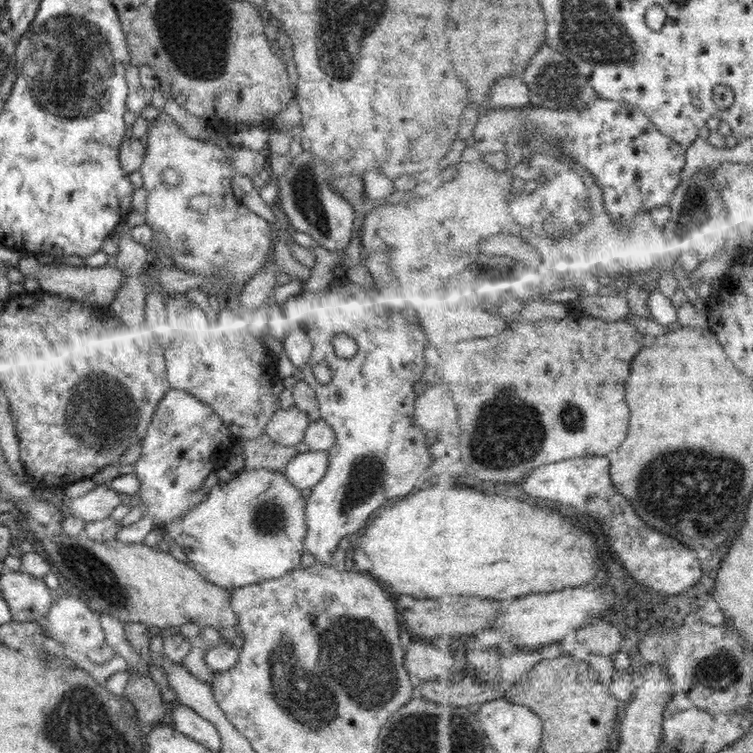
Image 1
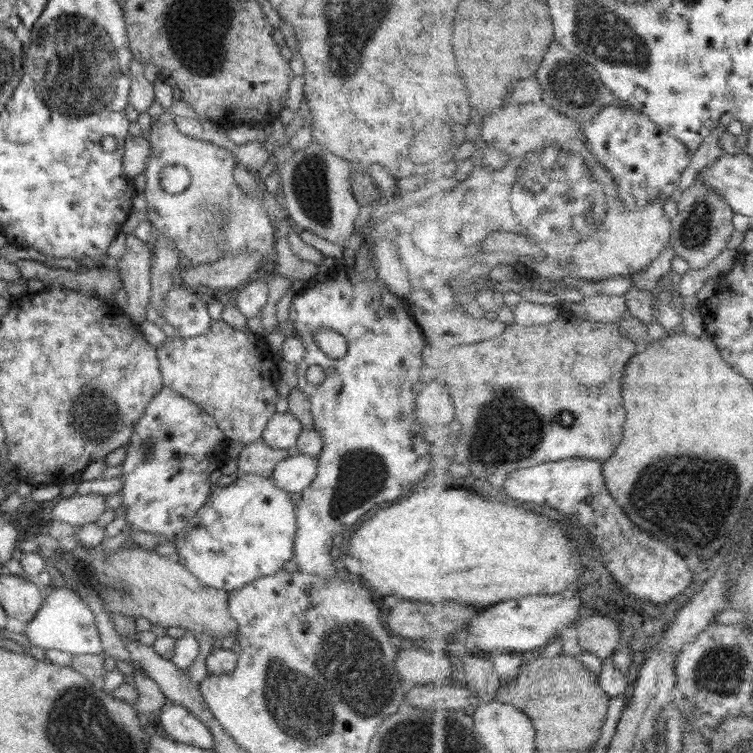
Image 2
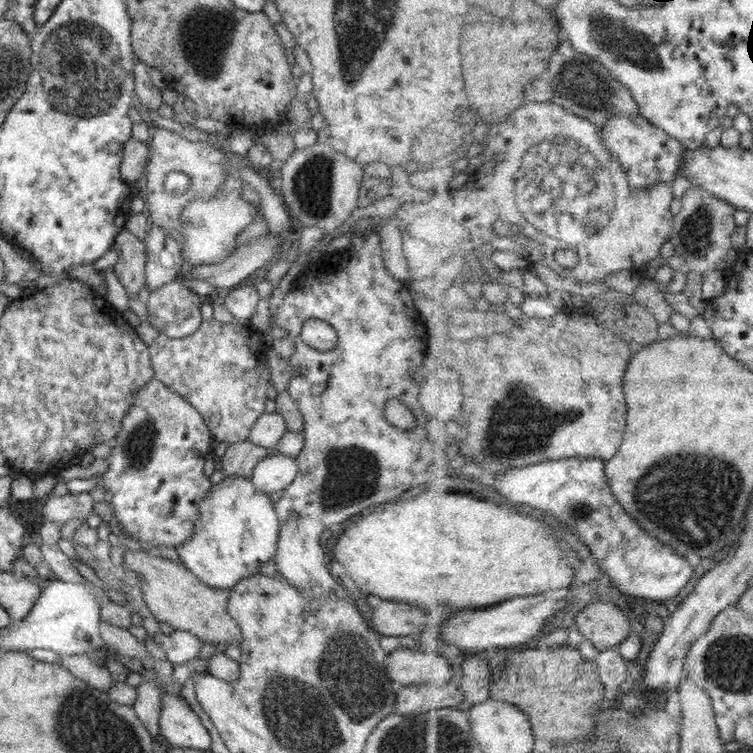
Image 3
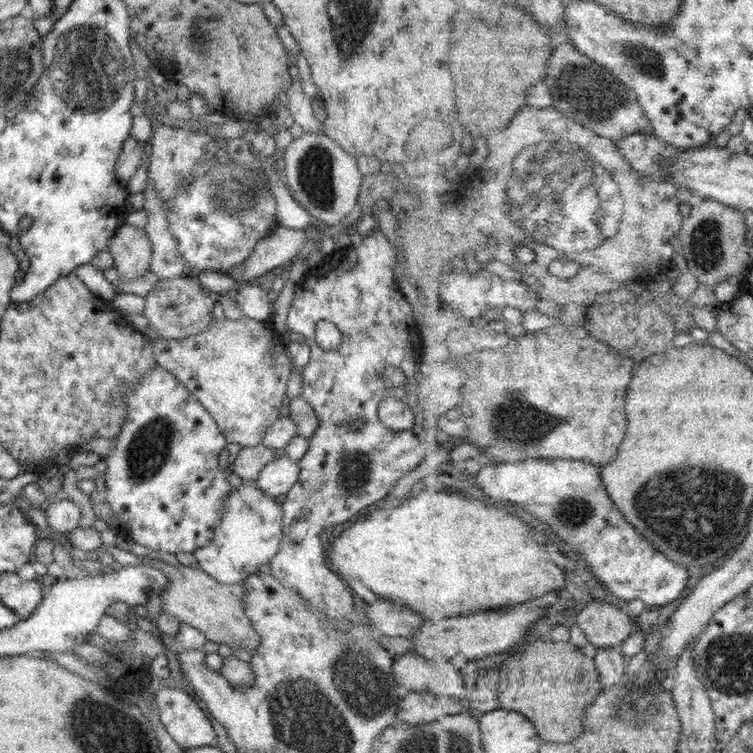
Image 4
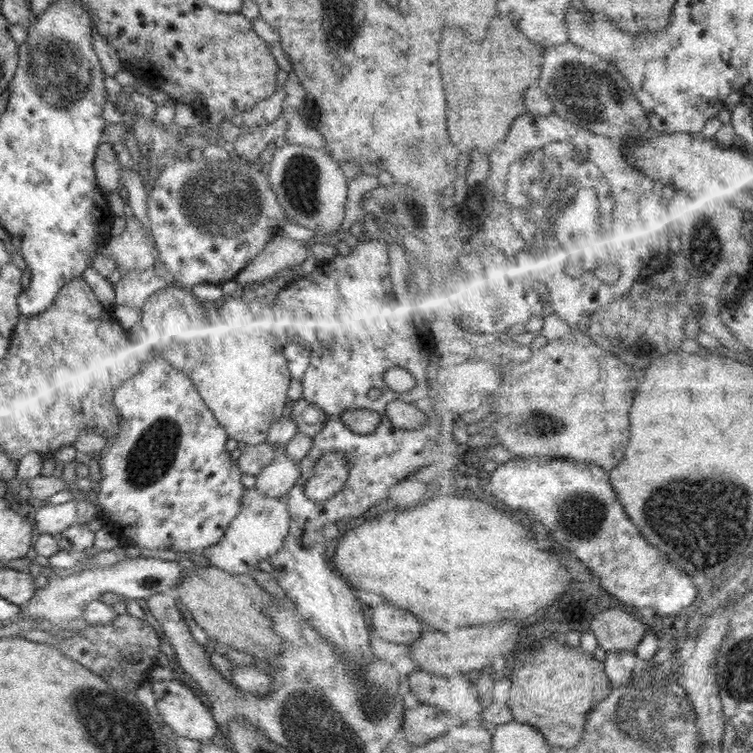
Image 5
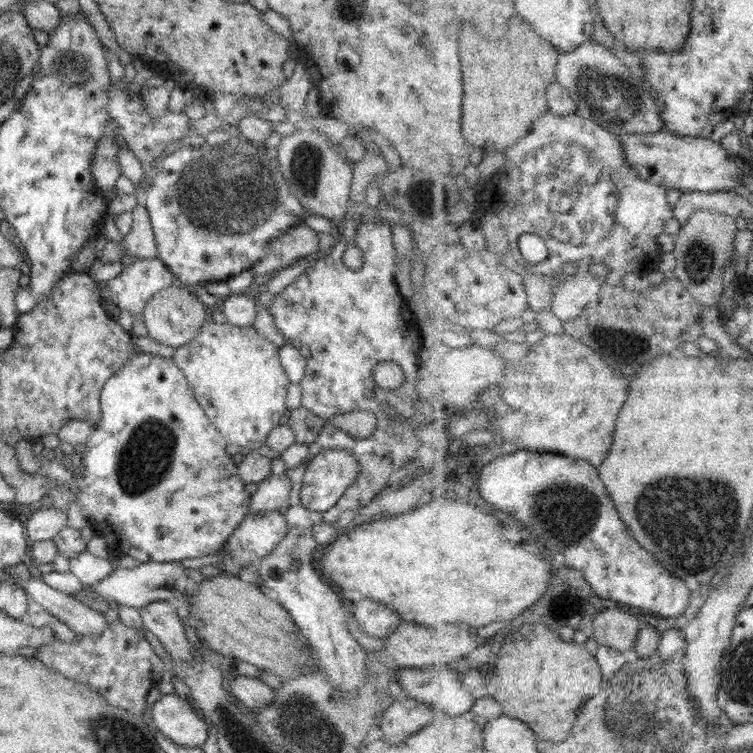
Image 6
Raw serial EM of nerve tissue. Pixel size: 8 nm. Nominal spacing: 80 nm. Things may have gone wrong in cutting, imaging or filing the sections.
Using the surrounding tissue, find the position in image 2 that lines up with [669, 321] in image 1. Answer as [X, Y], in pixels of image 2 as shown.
[663, 322]

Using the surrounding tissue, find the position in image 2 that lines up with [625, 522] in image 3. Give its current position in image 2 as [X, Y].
[623, 526]

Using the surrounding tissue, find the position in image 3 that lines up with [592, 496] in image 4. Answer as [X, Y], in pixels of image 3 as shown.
[596, 494]

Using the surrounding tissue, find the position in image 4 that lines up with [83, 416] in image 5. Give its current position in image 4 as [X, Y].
[73, 410]

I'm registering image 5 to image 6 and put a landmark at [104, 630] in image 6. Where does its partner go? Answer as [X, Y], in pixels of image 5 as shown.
[105, 617]

